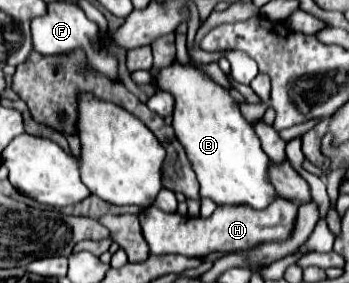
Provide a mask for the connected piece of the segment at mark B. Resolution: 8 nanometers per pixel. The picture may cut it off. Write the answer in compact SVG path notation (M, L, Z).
M175 63L169 69L163 69L157 79L161 91L175 95L173 129L197 173L201 199L207 197L217 205L245 203L257 211L267 209L277 197L273 183L269 181L271 159L267 159L253 127L241 115L227 89L213 83L191 63Z

